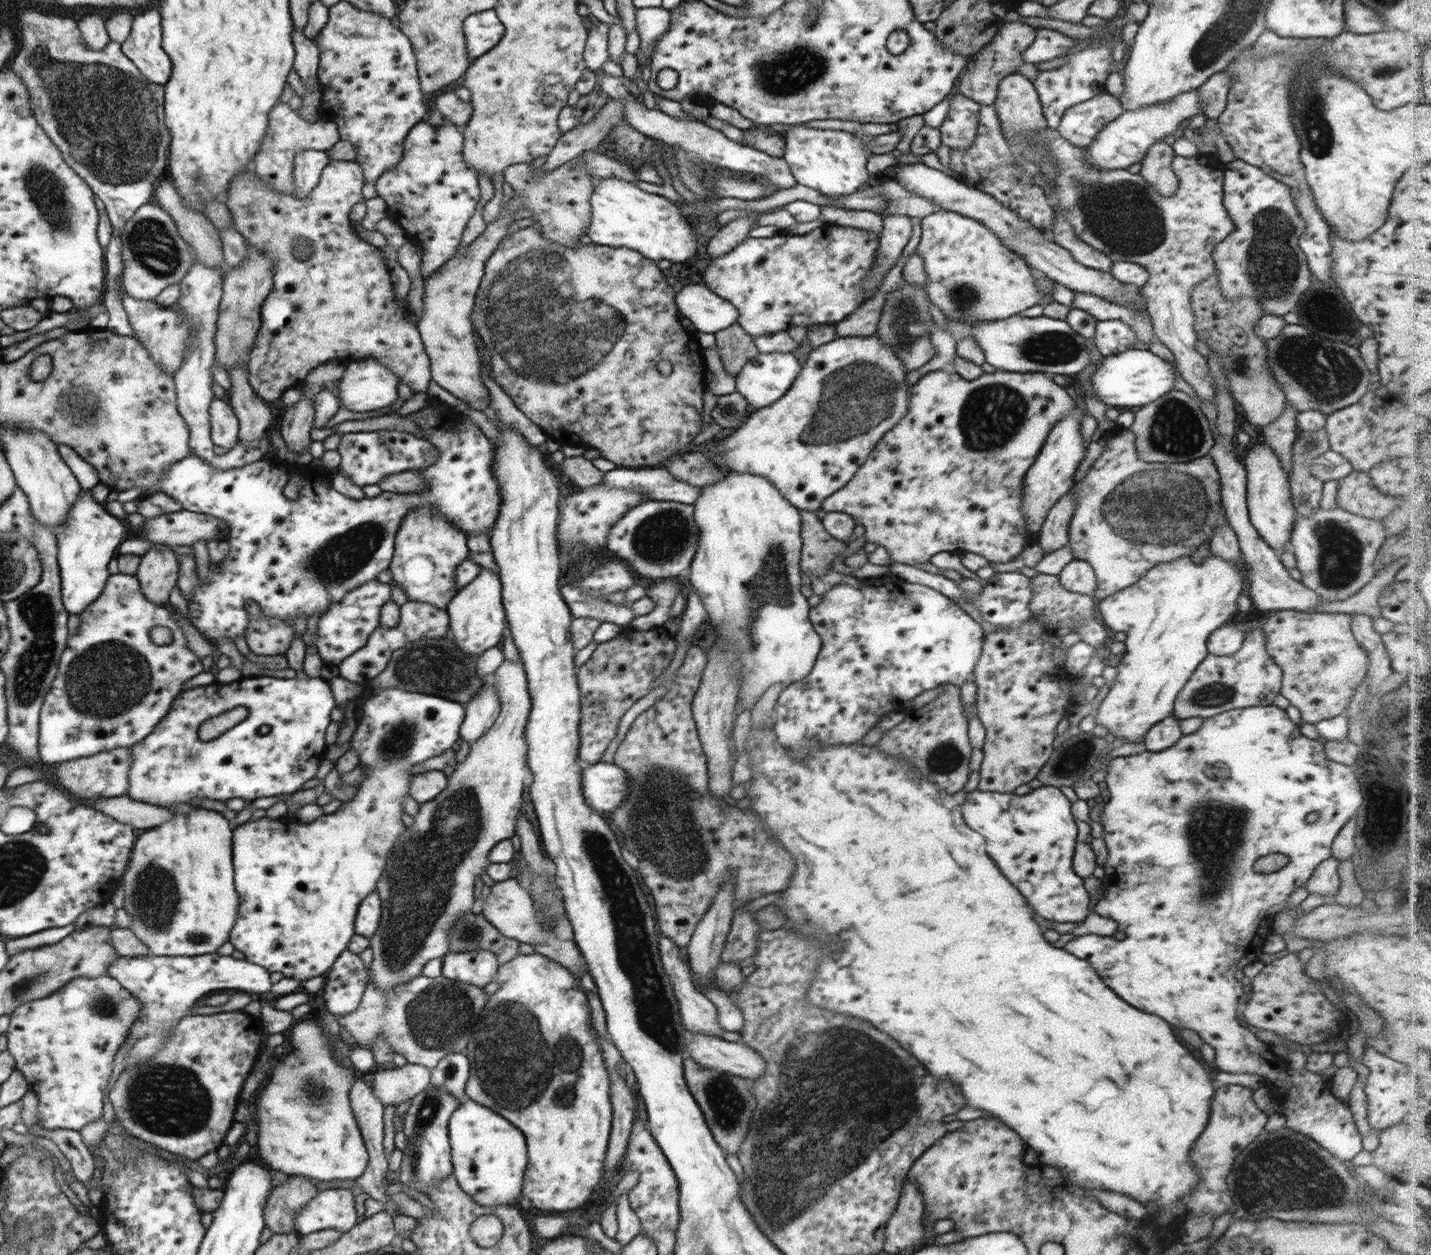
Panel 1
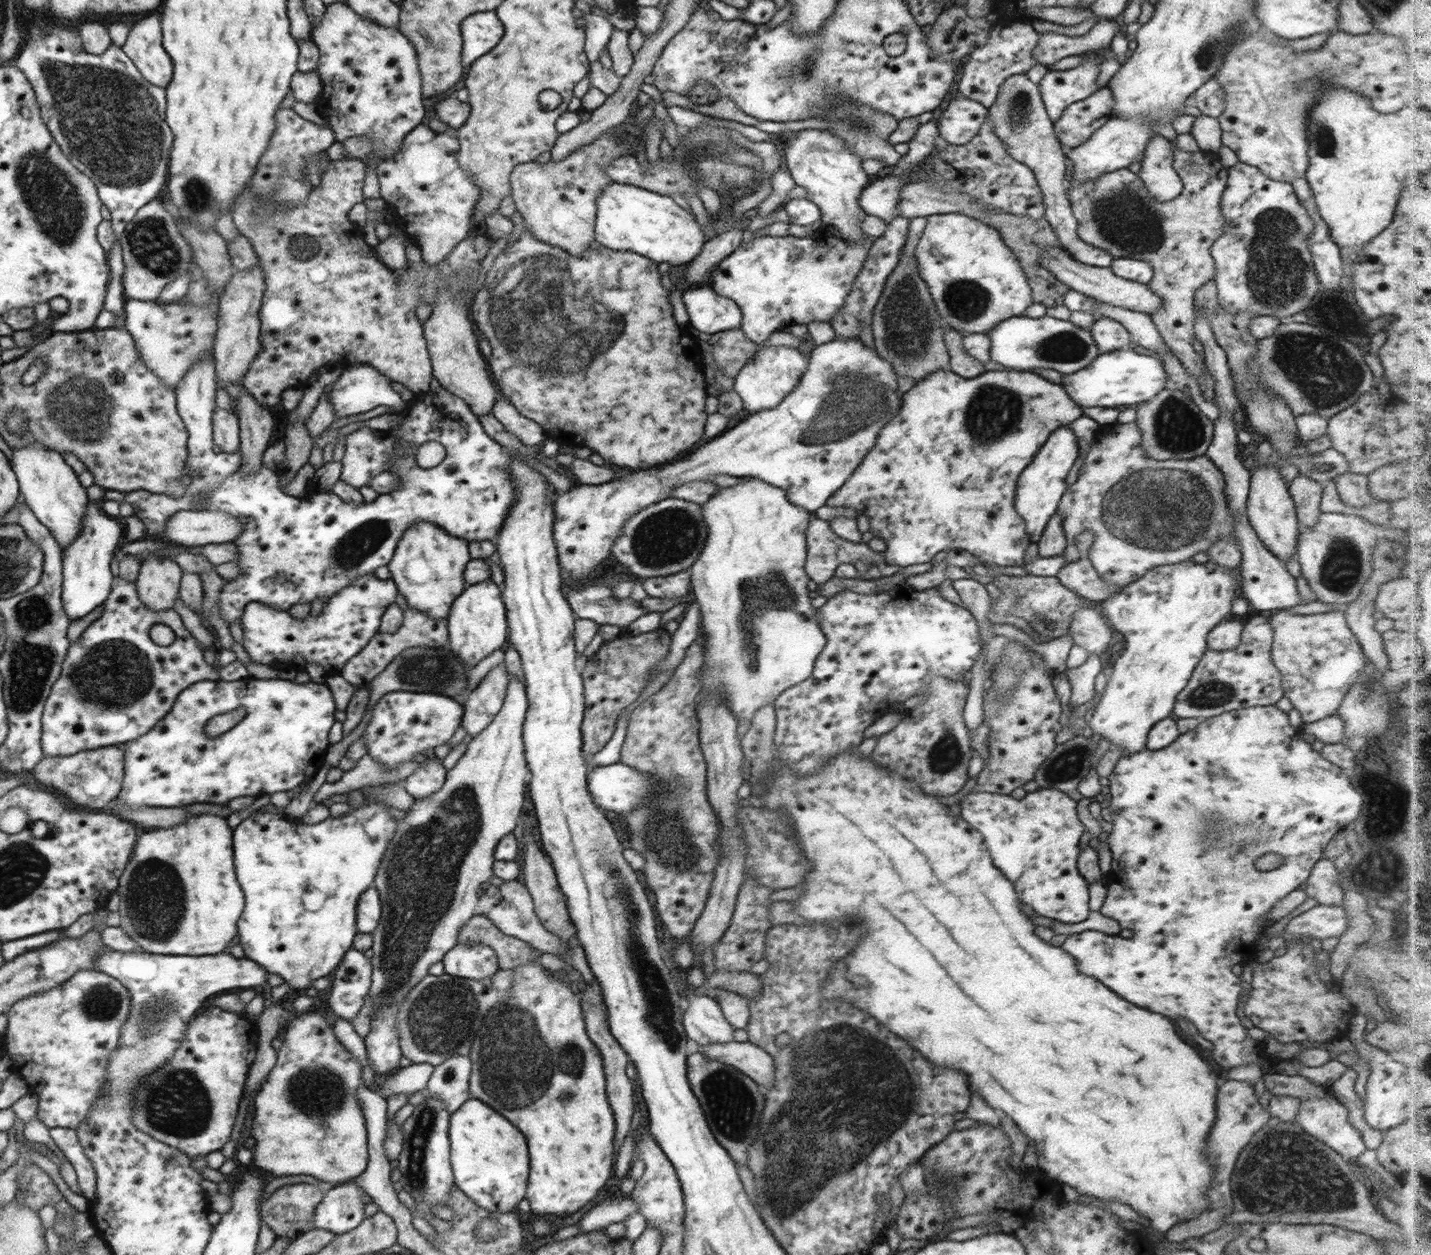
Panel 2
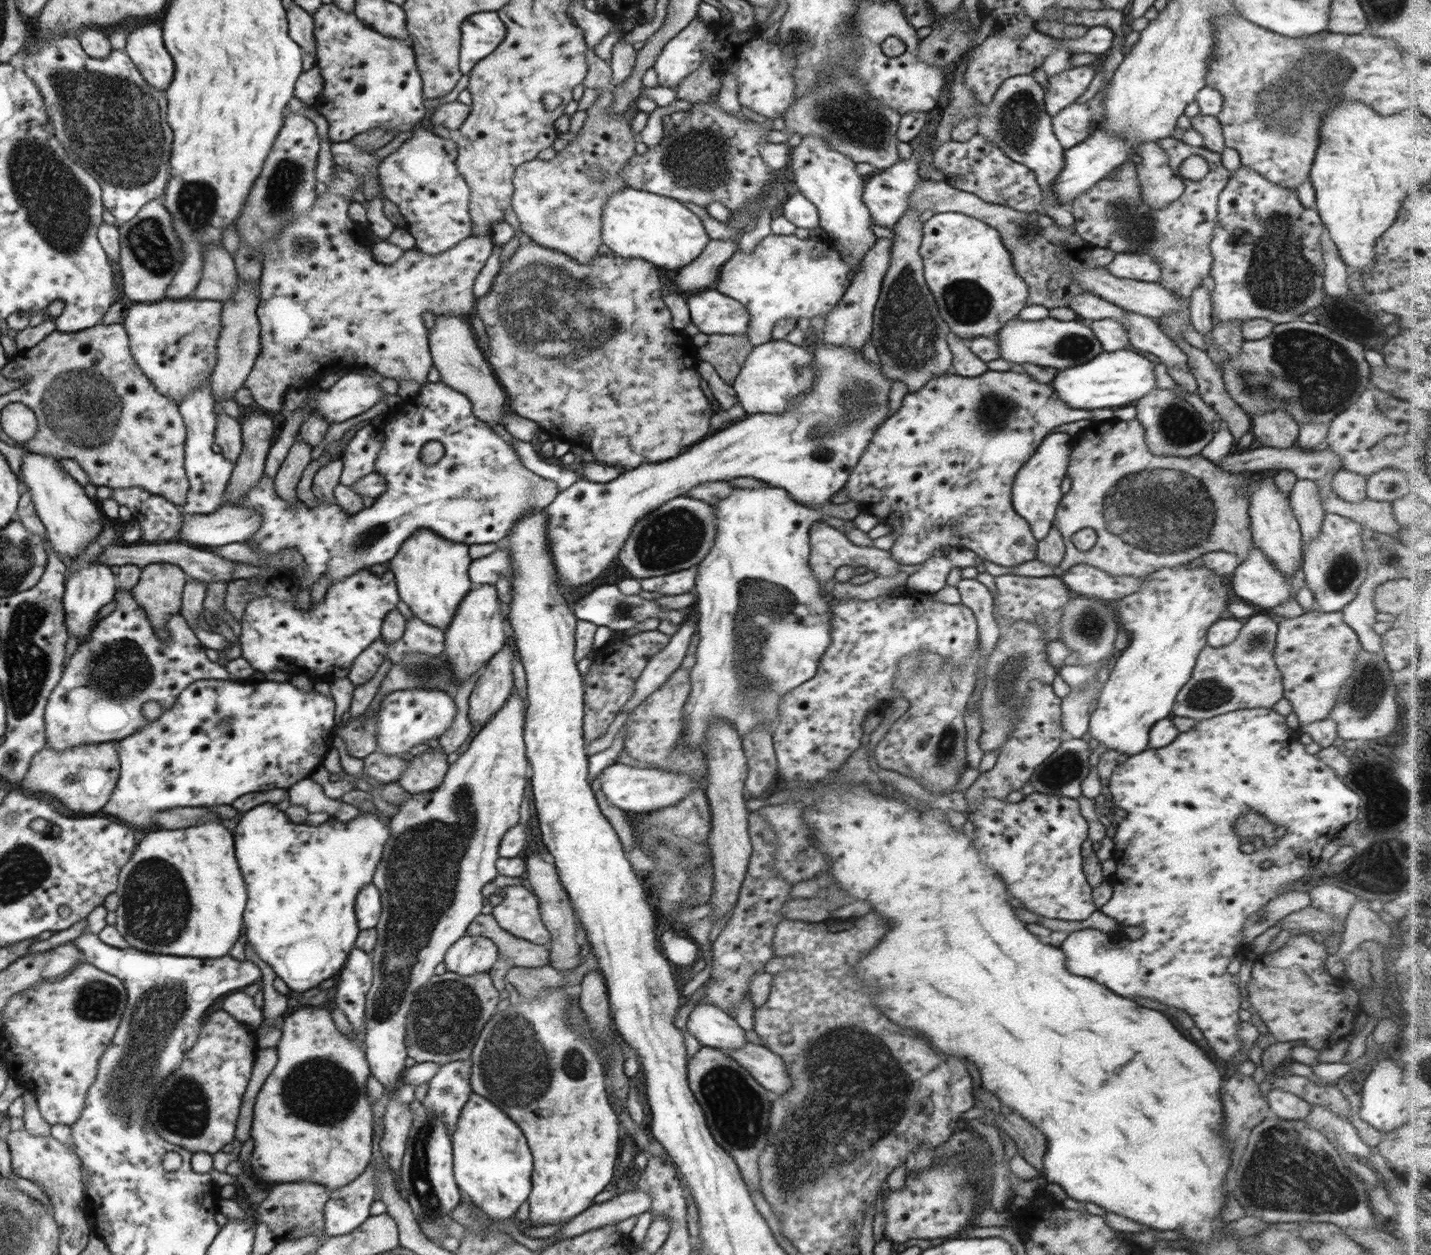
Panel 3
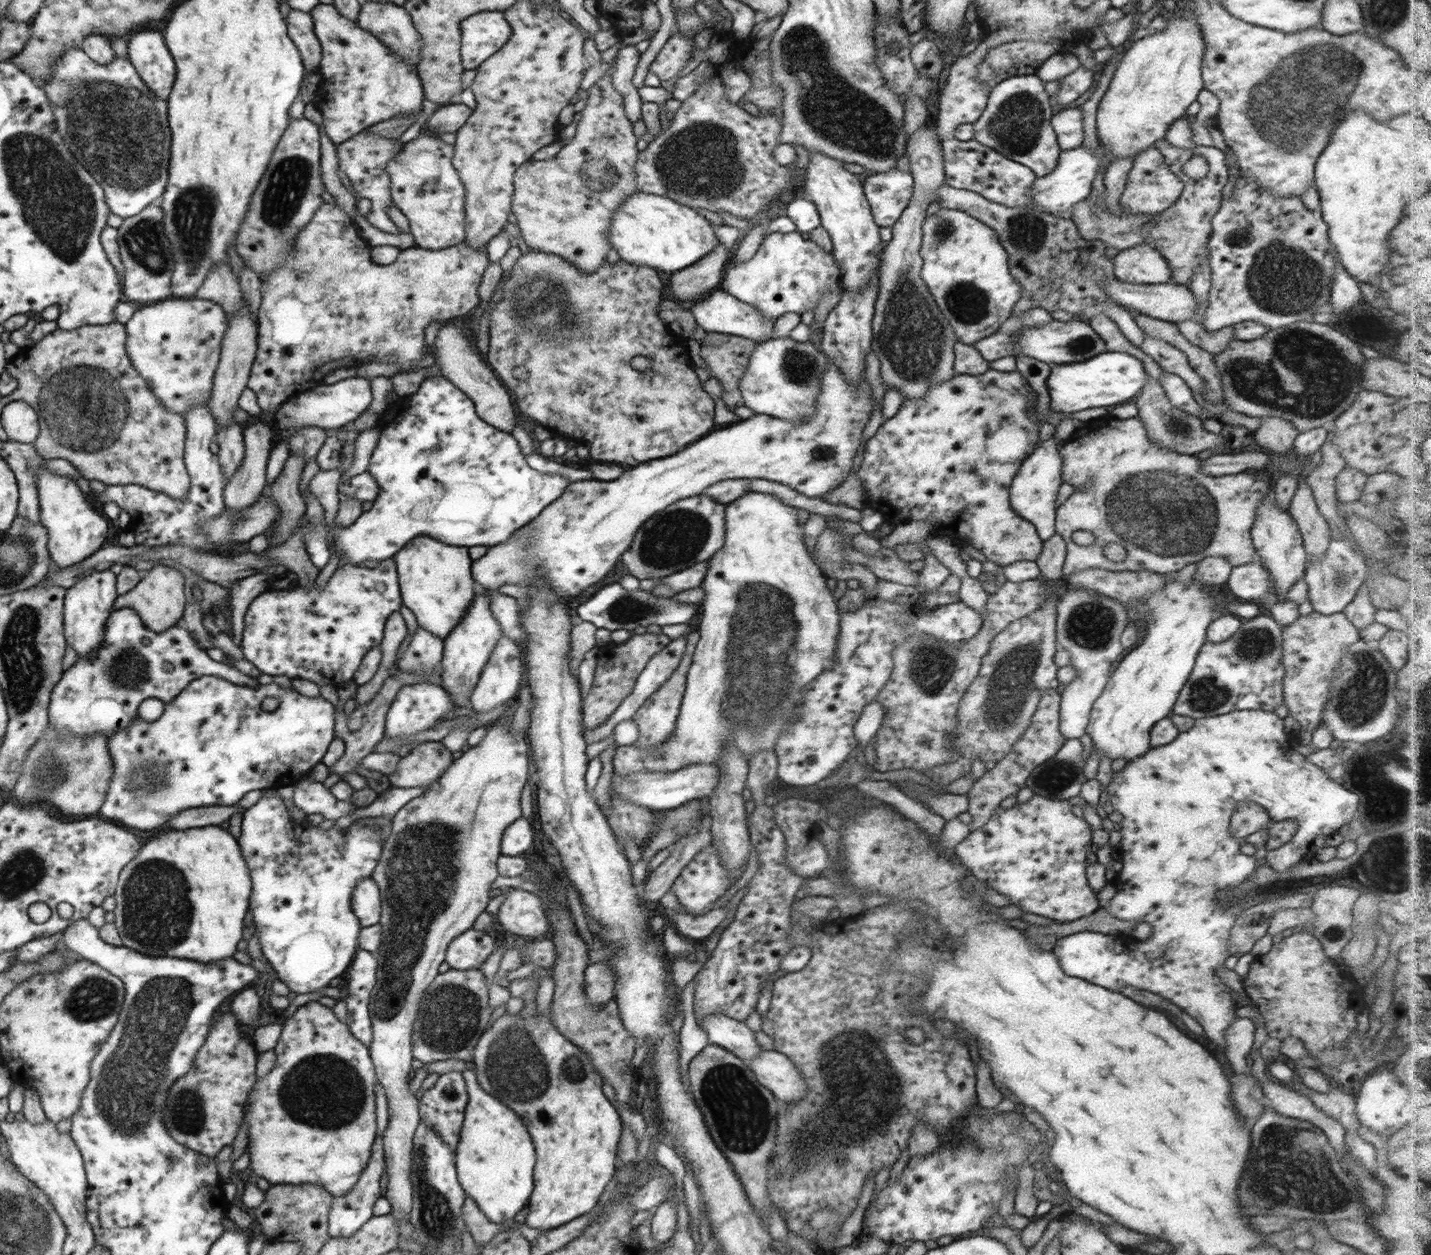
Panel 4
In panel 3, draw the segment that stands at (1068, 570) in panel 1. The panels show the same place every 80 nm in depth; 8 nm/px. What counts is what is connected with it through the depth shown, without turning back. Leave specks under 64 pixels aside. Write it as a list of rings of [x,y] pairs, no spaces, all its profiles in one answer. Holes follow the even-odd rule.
[[[1079,564],[1059,572],[1063,583],[1073,594],[1115,601],[1136,592],[1146,576],[1112,576],[1103,569],[1089,564]]]

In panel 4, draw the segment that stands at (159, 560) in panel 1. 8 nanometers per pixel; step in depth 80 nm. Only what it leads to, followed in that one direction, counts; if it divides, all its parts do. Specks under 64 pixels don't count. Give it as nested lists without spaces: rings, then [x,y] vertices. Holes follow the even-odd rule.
[[[154,565],[149,571],[143,573],[139,583],[132,590],[120,594],[118,600],[114,600],[111,610],[124,607],[136,609],[148,629],[156,633],[166,632],[178,624],[184,614],[187,603],[183,589],[184,578],[177,569],[166,565]]]

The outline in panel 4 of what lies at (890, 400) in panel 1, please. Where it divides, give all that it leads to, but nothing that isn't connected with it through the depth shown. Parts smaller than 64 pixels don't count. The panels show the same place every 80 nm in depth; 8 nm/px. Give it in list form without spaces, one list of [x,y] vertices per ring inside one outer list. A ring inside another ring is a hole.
[[[826,357],[827,371],[821,378],[821,391],[815,402],[817,407],[814,414],[805,420],[806,424],[804,421],[802,424],[790,424],[790,421],[784,419],[755,414],[748,419],[733,422],[728,428],[720,428],[718,432],[713,430],[712,434],[686,446],[674,456],[638,464],[616,480],[588,479],[570,483],[558,499],[542,509],[540,516],[513,533],[510,539],[489,547],[484,556],[473,561],[473,579],[485,589],[498,589],[503,584],[530,586],[542,578],[551,586],[556,599],[568,602],[592,584],[600,582],[614,568],[630,548],[638,527],[646,520],[677,500],[700,495],[705,488],[721,480],[763,478],[785,484],[808,498],[823,498],[824,494],[841,485],[850,474],[854,456],[862,446],[862,433],[874,412],[875,404],[865,374],[864,379],[860,379],[854,386],[839,371],[835,360]]]

